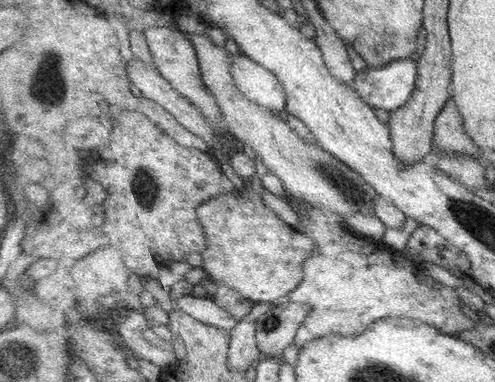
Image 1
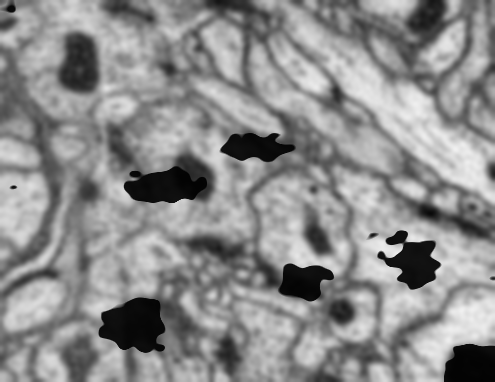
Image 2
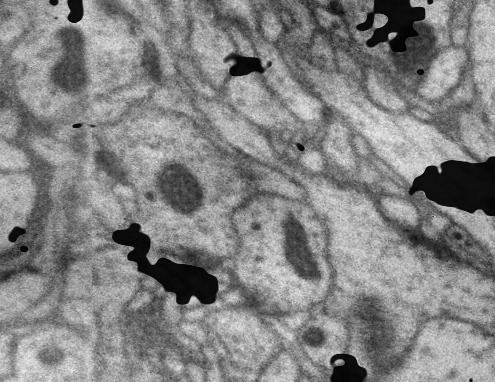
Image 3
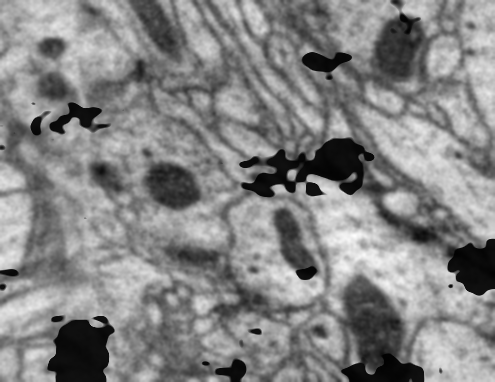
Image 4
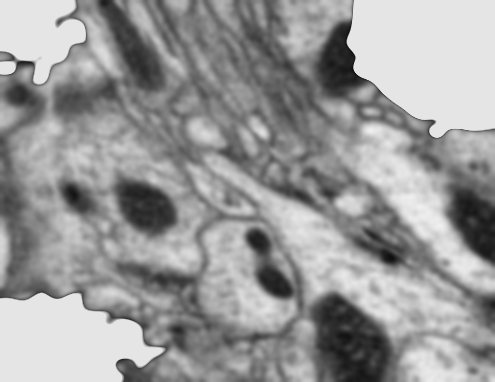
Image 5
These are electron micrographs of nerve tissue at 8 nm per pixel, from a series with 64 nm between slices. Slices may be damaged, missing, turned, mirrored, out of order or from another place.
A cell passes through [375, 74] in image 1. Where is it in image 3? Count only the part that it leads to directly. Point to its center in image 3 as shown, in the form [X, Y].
[444, 74]

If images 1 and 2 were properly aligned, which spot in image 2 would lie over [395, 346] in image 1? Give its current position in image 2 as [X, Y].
[470, 317]

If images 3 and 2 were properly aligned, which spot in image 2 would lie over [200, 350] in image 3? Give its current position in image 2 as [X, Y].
[231, 343]

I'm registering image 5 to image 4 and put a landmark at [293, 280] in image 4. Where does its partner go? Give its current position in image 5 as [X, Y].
[264, 305]

